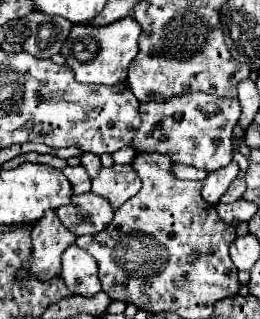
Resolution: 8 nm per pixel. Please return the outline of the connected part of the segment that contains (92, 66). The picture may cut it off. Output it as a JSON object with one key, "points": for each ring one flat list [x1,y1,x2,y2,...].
{"points":[[127,16,127,18,121,18,119,22,113,22,113,24,107,24,107,26,91,26,91,28,93,28,93,40,99,46,97,54,89,62,79,62,75,58,75,54,71,50,73,46,69,42,61,52,67,60,67,66,75,72,75,78,79,82,93,82,93,84,107,84,107,86,125,82,127,80,127,68,139,52,137,40,139,40,139,34,141,34,141,26,137,24,137,20,133,16]]}

